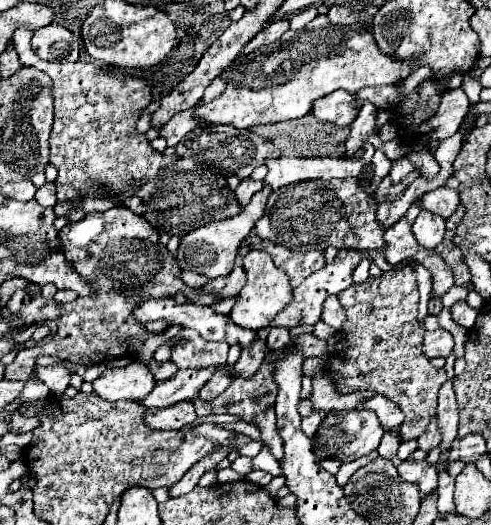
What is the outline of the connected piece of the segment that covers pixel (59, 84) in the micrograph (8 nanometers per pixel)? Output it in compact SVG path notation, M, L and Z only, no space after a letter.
M21 61L47 73L53 81L55 119L49 137L49 163L59 171L57 201L71 203L67 221L81 221L87 211L79 205L87 197L115 197L127 191L133 183L147 183L159 175L161 169L173 165L177 155L165 157L151 147L151 141L137 133L137 121L143 109L153 101L151 87L145 79L111 73L93 63L49 63L49 61Z

